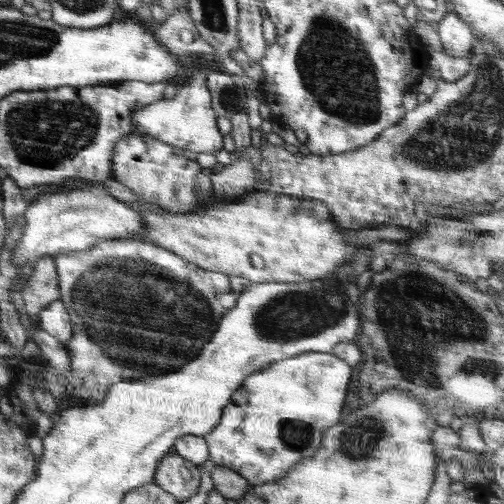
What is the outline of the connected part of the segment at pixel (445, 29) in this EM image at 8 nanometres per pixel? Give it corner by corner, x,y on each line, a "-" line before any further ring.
447,12
446,16
435,25
444,54
453,57
468,57
471,55
473,40
475,39
472,28
458,18
458,14

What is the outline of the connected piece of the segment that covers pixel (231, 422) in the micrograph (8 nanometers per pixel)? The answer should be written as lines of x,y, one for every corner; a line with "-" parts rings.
330,352
297,354
272,364
258,374
250,374
238,388
238,394
232,394
230,404
222,409
218,426
203,436
208,443
209,460
231,468
246,478
250,485
274,482
286,476
302,458
312,456
320,448
323,434
340,422
352,372
352,365

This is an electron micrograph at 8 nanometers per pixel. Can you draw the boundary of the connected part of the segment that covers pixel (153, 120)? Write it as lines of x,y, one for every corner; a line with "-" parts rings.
188,72
174,98
164,98
144,106
130,116
135,132
150,135
182,151
189,150
212,155
223,150
225,136
218,129
218,116
211,107
211,96
206,81
207,75
203,72

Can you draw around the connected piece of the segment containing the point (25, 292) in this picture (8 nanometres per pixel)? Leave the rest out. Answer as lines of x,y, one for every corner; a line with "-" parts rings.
44,255
34,262
33,274
21,291
25,312
39,322
39,314
60,298
59,279
54,259

